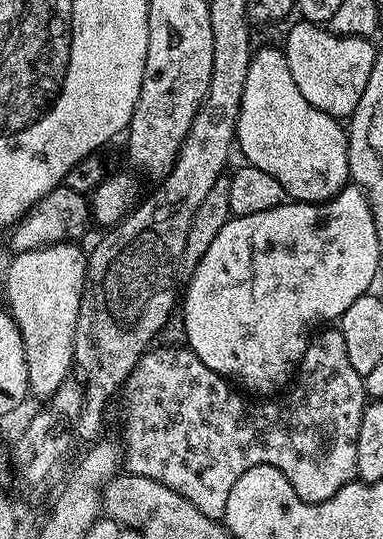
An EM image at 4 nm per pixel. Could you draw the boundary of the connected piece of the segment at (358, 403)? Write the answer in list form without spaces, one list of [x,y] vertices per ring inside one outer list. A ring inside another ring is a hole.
[[[321,328],[310,337],[309,347],[303,352],[301,364],[297,367],[295,377],[292,379],[291,385],[284,395],[286,398],[282,402],[273,402],[277,400],[254,400],[252,397],[246,396],[240,389],[234,388],[228,378],[220,378],[218,374],[211,372],[211,368],[207,368],[207,364],[203,364],[203,360],[199,360],[199,356],[195,356],[193,350],[186,348],[184,345],[181,346],[160,346],[160,344],[157,344],[146,350],[141,359],[137,361],[137,366],[131,371],[129,379],[120,391],[119,398],[125,401],[123,462],[127,467],[128,473],[147,476],[151,480],[161,482],[167,488],[179,492],[179,496],[191,500],[191,504],[195,504],[195,508],[199,508],[199,512],[203,512],[203,516],[218,520],[225,518],[227,496],[231,496],[231,488],[235,484],[235,480],[244,470],[252,466],[268,464],[279,468],[279,472],[283,472],[283,476],[287,476],[287,480],[293,485],[297,495],[305,502],[331,500],[331,496],[335,496],[335,492],[339,492],[339,488],[343,488],[348,482],[352,482],[357,478],[359,424],[363,420],[363,412],[367,405],[367,395],[363,375],[355,372],[355,368],[351,368],[351,360],[347,360],[347,344],[343,344],[343,336],[340,329]]]

